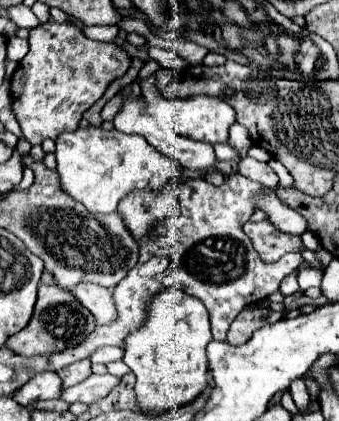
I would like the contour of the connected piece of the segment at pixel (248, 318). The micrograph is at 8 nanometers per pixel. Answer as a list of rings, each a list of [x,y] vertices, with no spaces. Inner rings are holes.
[[[247,306],[247,310],[243,310],[233,320],[233,324],[229,328],[229,334],[227,334],[227,342],[231,346],[245,344],[257,328],[263,328],[265,324],[273,324],[273,322],[277,322],[281,318],[283,318],[283,314],[281,312],[273,312],[271,308],[265,308],[265,306]]]

